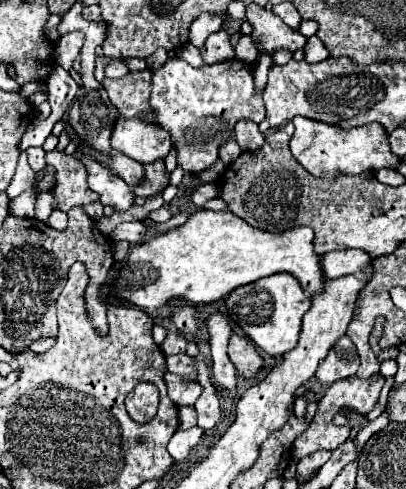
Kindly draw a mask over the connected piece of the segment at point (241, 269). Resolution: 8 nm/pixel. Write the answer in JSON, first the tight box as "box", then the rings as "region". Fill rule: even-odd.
{"box":[113,209,325,309],"region":[[[197,209],[187,223],[145,243],[135,245],[115,279],[113,297],[135,303],[137,307],[157,309],[171,299],[183,297],[189,303],[215,303],[225,299],[233,289],[269,277],[273,273],[291,273],[303,291],[317,295],[323,291],[325,273],[321,271],[321,255],[313,251],[313,229],[297,227],[273,235],[251,227],[231,211]]]}

